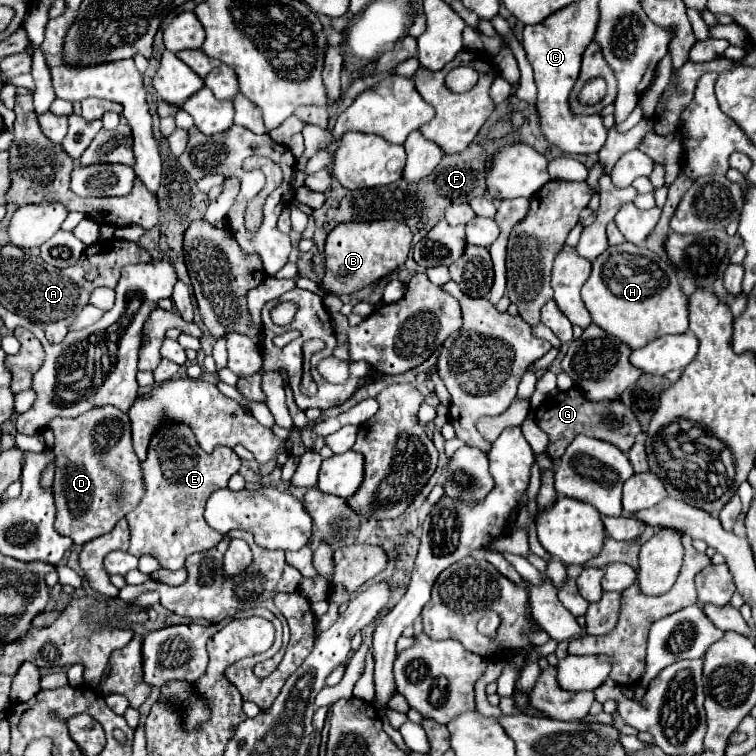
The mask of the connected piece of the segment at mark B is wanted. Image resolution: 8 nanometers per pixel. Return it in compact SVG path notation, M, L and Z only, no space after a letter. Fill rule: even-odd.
M393 219L339 223L325 241L325 277L321 283L323 295L347 295L377 283L405 263L411 239L411 229Z

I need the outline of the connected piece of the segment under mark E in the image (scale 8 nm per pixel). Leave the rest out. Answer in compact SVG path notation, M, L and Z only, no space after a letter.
M167 425L165 429L161 429L161 433L153 437L147 451L147 459L143 461L143 477L145 477L147 493L141 505L127 515L127 521L131 527L129 553L135 557L151 555L159 561L163 569L175 571L175 569L185 567L185 559L191 553L205 551L217 545L221 541L221 535L215 529L209 529L209 525L205 523L205 517L203 517L205 503L213 491L227 487L227 481L231 479L231 475L239 471L239 467L241 467L241 459L235 455L231 447L217 447L213 453L205 453L197 445L193 431L187 425Z

